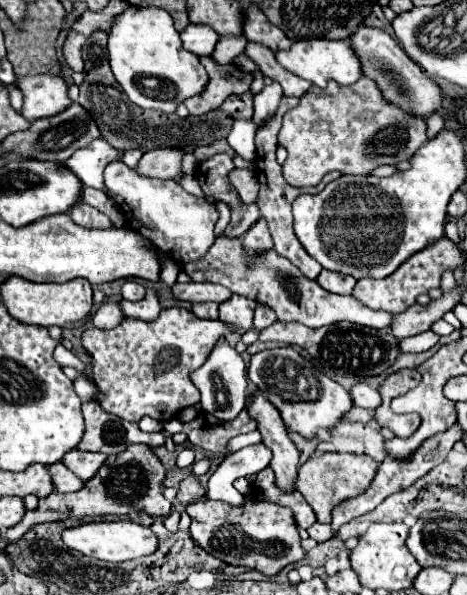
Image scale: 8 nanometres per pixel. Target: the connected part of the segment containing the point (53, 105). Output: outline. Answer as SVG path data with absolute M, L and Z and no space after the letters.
M25 75L17 77L17 87L23 93L23 117L27 121L51 117L63 111L71 103L67 97L67 85L59 75Z

